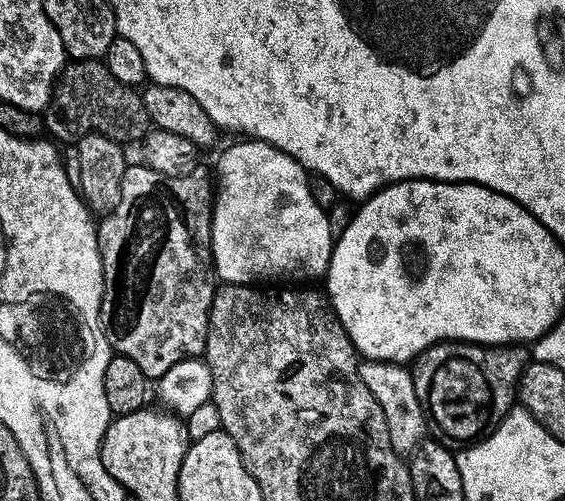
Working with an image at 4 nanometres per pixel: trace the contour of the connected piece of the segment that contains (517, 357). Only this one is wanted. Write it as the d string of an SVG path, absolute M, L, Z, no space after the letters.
M442 342L439 346L432 346L420 358L416 359L412 367L415 380L415 392L419 392L419 400L423 404L429 421L442 434L442 439L461 444L476 444L501 427L505 417L514 413L515 403L519 398L521 378L531 361L524 345L513 344L508 348L503 346L478 346L472 342Z

